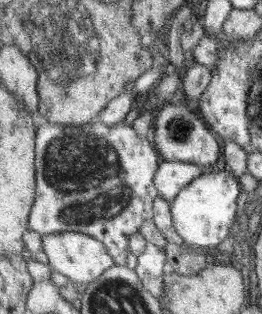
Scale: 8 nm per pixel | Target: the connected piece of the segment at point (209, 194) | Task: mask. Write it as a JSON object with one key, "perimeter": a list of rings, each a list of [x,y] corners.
{"perimeter":[[[228,172],[204,174],[194,180],[171,204],[174,227],[184,243],[204,252],[214,252],[216,246],[228,238],[232,226],[236,224],[242,194],[238,178]]]}

